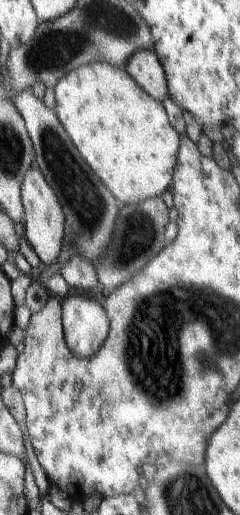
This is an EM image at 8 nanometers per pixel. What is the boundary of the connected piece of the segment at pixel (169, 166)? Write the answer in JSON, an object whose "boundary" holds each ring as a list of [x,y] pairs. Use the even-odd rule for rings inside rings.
{"boundary":[[[94,61],[66,73],[53,90],[56,98],[54,112],[66,134],[120,205],[137,205],[143,200],[162,196],[173,181],[180,146],[180,135],[168,121],[162,102],[153,99],[124,66]]]}

